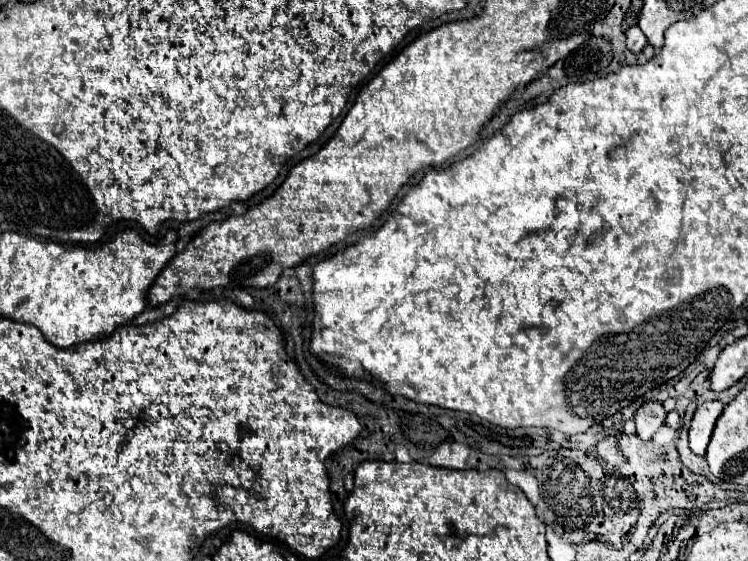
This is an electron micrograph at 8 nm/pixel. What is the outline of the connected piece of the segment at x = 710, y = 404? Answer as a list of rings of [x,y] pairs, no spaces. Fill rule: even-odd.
[[[705,401],[697,407],[693,419],[691,419],[691,427],[689,427],[689,449],[703,457],[715,427],[717,417],[721,415],[723,405],[719,401]]]

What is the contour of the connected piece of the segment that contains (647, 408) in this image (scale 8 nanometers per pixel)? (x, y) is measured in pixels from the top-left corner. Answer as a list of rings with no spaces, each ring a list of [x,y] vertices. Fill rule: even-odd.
[[[649,401],[643,403],[637,413],[635,413],[635,433],[643,439],[649,441],[653,437],[653,433],[665,423],[665,409],[661,403],[657,401]]]

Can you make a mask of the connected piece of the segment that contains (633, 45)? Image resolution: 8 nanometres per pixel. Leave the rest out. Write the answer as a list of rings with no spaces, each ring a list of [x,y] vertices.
[[[637,25],[631,27],[625,35],[627,35],[627,47],[629,47],[633,53],[641,53],[643,47],[647,45],[647,37],[641,33],[641,29],[639,29]]]

